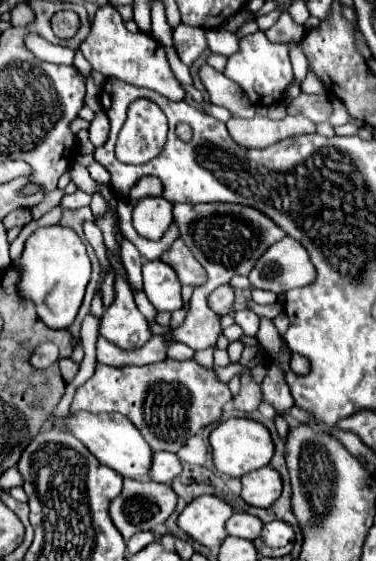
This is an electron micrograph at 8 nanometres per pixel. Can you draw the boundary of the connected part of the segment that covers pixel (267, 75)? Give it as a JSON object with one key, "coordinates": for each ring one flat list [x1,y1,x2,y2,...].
{"coordinates":[[254,32,250,36,244,36,238,44,238,52,228,58,228,64,224,68,224,74,240,84,240,88,252,98,254,104,274,104,280,100,282,92,292,84,294,74,292,74,292,64,288,56,288,46,284,44,272,44,264,32]]}

